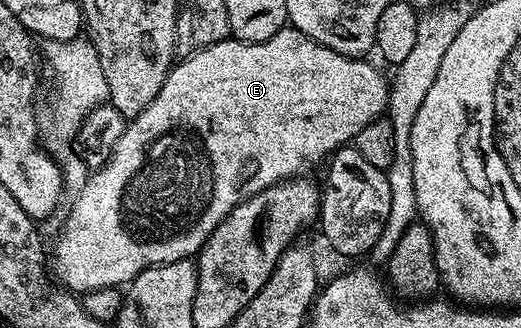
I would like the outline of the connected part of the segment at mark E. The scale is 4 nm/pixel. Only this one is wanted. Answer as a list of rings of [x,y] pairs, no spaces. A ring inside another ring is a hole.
[[[292,28],[279,31],[275,36],[271,36],[271,40],[266,42],[226,40],[205,46],[202,50],[182,57],[170,69],[163,88],[159,88],[155,100],[151,100],[151,104],[146,110],[126,125],[109,159],[101,167],[94,169],[89,174],[91,175],[90,178],[86,177],[81,189],[76,191],[74,198],[77,199],[74,200],[73,207],[70,208],[69,215],[65,218],[65,227],[58,232],[57,243],[53,246],[52,277],[54,274],[62,282],[60,285],[66,291],[81,296],[91,290],[124,287],[132,282],[135,276],[139,276],[139,272],[143,272],[149,266],[193,258],[203,243],[211,236],[211,232],[215,232],[217,225],[240,202],[244,202],[245,199],[255,196],[279,182],[287,182],[290,178],[308,175],[312,166],[319,165],[321,161],[322,165],[334,150],[340,150],[341,147],[350,145],[359,132],[366,130],[372,122],[377,121],[386,113],[389,104],[390,83],[386,76],[384,78],[371,63],[365,61],[364,57],[348,58],[343,56],[339,52],[311,40],[303,32]],[[117,182],[134,182],[137,186],[145,187],[138,194],[117,194]]]

